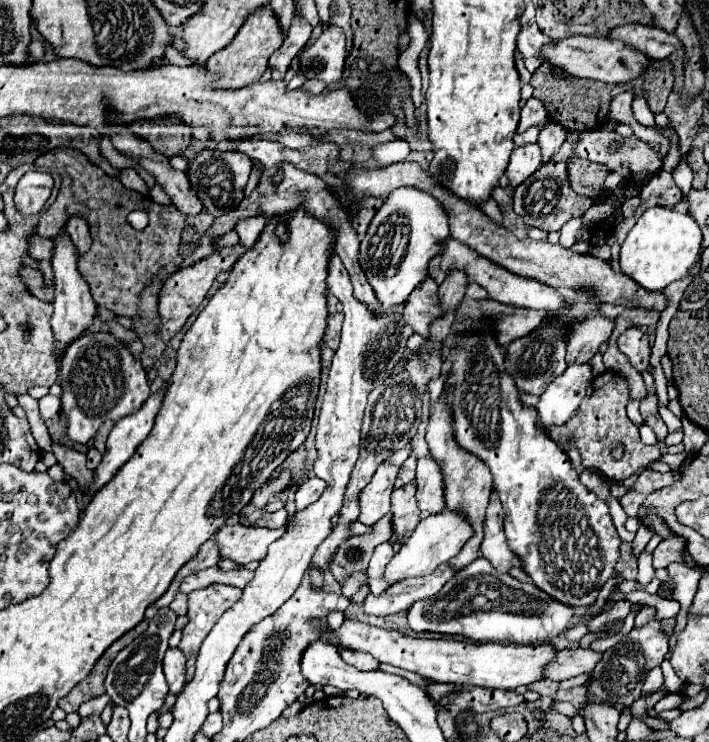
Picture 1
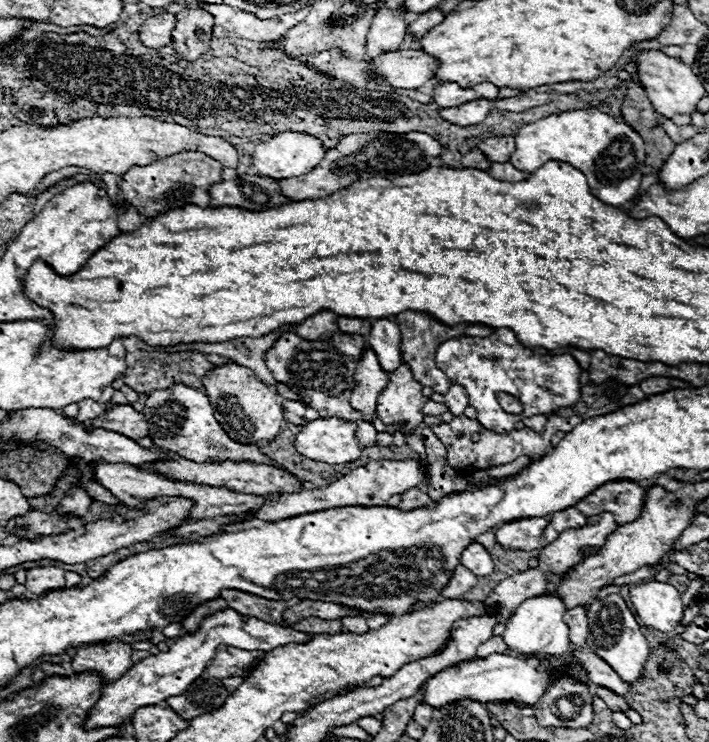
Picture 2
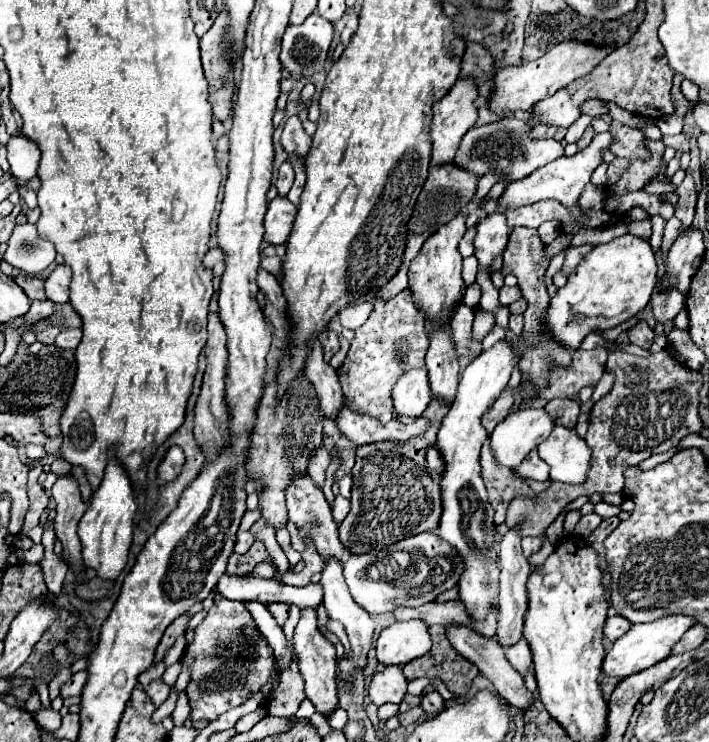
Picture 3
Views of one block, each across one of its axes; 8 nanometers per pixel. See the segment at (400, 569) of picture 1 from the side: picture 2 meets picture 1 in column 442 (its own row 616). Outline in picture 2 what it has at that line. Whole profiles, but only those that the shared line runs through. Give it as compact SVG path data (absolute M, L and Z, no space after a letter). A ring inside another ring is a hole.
M538 596L524 600L516 614L506 620L506 630L502 634L506 646L518 654L564 654L570 650L568 626L564 624L564 604L556 596Z

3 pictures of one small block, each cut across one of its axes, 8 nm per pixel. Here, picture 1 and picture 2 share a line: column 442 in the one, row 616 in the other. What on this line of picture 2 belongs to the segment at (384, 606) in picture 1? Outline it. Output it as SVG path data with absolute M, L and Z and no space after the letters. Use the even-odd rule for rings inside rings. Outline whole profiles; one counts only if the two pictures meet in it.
M586 606L566 610L566 614L564 614L564 622L566 622L568 628L570 628L570 642L572 642L574 646L584 644L584 642L586 642L586 636L588 636Z

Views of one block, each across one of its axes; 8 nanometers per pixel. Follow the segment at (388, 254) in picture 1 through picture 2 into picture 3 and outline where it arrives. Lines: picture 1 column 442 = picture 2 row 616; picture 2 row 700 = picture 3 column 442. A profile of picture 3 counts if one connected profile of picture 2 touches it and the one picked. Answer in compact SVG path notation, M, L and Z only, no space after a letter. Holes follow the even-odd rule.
M466 76L458 78L456 84L450 88L450 92L440 98L440 102L434 104L434 120L432 120L432 160L434 162L450 162L458 150L460 138L474 126L478 118L478 108L476 108L476 98L478 98L478 86L476 82Z

